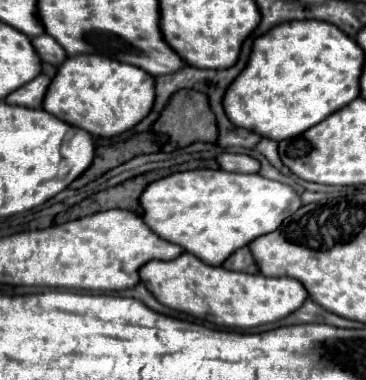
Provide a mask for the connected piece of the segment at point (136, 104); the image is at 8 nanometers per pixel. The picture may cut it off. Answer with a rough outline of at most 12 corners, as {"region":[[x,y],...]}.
{"region":[[98,54],[66,58],[42,108],[96,138],[150,114],[152,74]]}

